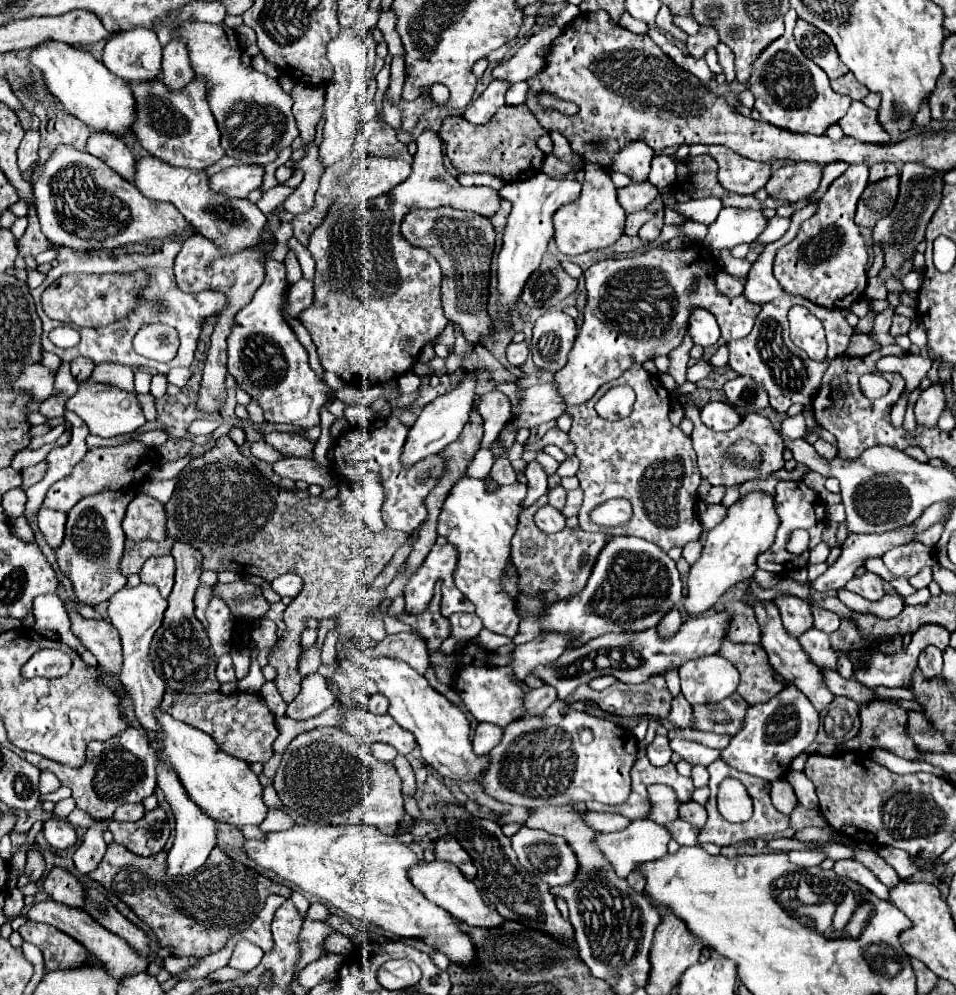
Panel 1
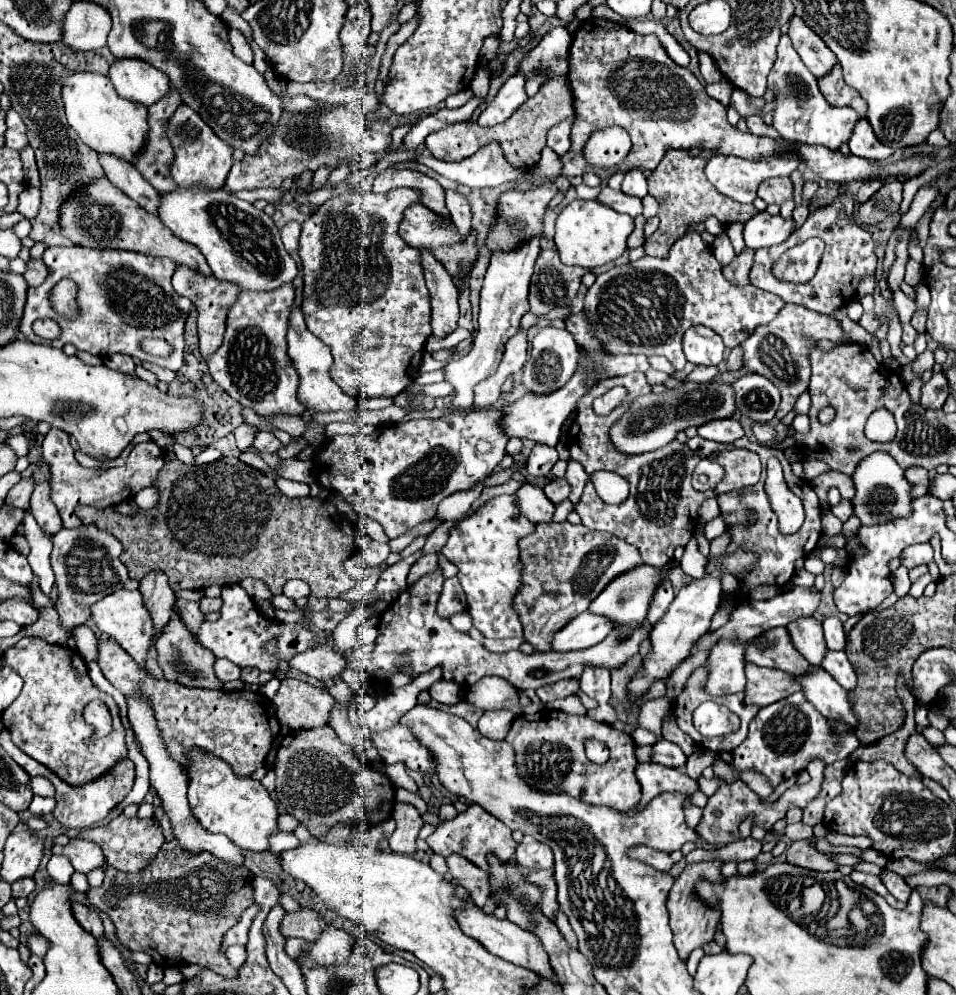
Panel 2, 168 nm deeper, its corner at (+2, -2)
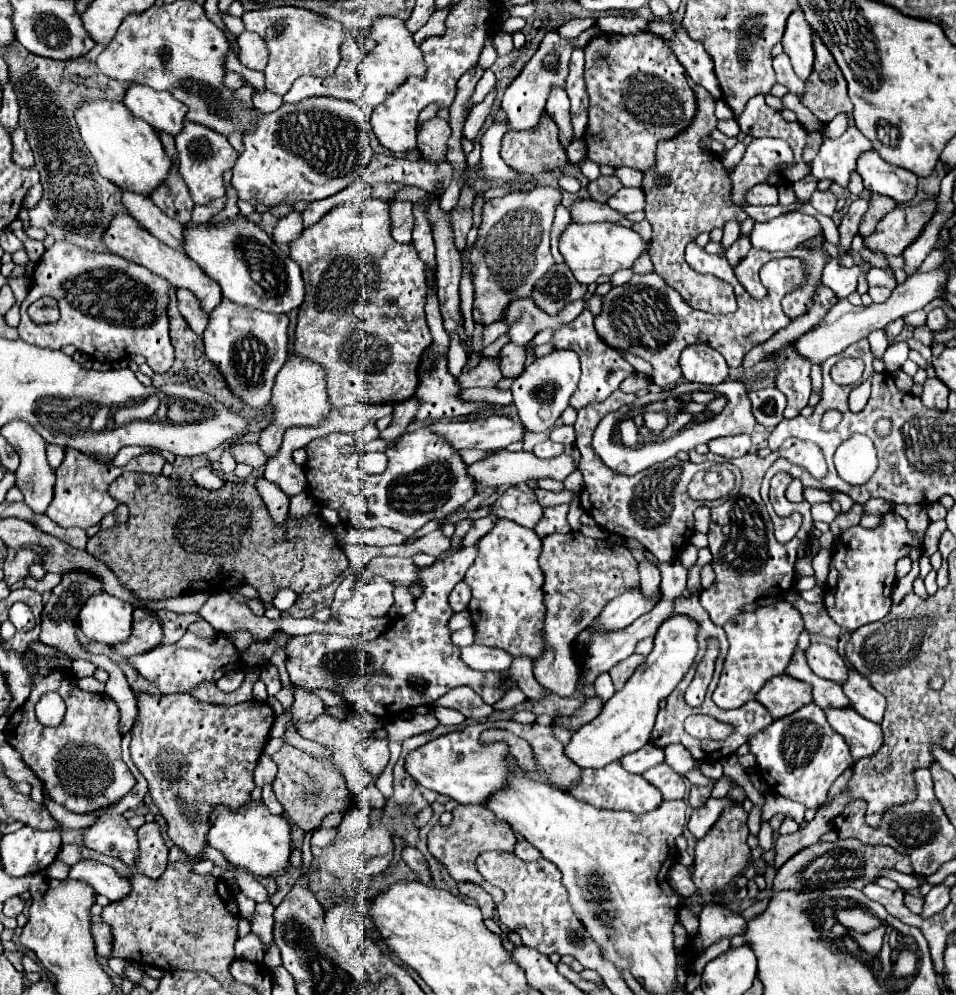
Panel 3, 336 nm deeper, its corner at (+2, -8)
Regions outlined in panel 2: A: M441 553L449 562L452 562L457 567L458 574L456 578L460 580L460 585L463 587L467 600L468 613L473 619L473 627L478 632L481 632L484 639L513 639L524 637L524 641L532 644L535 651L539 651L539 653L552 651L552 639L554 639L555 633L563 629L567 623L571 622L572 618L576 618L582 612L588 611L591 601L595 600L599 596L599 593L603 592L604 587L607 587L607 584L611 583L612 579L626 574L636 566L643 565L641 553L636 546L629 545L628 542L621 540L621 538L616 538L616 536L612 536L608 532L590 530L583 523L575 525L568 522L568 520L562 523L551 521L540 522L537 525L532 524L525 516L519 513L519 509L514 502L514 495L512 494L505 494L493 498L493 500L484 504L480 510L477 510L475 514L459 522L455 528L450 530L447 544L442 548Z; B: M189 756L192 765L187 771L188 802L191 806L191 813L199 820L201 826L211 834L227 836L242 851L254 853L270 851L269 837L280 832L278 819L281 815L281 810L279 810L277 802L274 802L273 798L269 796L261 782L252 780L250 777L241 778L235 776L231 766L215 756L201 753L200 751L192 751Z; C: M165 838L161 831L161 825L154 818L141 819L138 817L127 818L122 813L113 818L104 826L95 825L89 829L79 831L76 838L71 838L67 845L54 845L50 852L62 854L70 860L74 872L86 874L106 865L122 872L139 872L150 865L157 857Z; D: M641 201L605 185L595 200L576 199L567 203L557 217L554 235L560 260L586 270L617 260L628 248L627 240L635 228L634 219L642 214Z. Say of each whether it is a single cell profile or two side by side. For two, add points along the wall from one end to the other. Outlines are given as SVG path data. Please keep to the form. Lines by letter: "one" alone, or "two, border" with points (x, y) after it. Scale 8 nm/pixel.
A: two, border (536, 525), (518, 543), (521, 582), (514, 595), (513, 607), (524, 636)
B: one
C: two, border (76, 838), (79, 837), (93, 841), (102, 852), (106, 864)
D: two, border (596, 198), (600, 203), (604, 203), (616, 211), (627, 214), (633, 219)

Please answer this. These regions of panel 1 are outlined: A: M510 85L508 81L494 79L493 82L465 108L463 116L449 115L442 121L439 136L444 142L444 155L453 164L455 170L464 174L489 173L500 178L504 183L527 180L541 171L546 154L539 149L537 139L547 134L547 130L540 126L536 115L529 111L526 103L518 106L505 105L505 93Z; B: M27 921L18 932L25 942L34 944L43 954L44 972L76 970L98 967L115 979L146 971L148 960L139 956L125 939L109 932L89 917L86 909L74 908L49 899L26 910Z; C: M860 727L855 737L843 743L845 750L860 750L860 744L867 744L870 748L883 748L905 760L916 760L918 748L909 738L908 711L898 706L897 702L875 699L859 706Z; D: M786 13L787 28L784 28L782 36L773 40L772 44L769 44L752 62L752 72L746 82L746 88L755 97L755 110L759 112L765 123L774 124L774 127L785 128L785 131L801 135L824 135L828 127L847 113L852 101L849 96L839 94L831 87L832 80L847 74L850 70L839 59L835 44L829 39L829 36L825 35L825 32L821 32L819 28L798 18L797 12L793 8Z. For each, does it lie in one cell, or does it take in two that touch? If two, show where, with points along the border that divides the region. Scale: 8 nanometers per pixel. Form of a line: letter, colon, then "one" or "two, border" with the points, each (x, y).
A: two, border (504, 105), (484, 123), (478, 124), (461, 117)
B: two, border (28, 919), (49, 923), (67, 932), (95, 956), (107, 968), (108, 972)
C: one
D: two, border (798, 18), (793, 26), (793, 37), (796, 45), (831, 80)

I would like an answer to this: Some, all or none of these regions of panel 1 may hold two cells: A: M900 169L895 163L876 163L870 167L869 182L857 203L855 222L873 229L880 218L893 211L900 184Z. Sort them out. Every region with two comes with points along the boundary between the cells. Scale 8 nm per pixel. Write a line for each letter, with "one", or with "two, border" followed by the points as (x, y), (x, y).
A: two, border (898, 174), (883, 178), (869, 182)

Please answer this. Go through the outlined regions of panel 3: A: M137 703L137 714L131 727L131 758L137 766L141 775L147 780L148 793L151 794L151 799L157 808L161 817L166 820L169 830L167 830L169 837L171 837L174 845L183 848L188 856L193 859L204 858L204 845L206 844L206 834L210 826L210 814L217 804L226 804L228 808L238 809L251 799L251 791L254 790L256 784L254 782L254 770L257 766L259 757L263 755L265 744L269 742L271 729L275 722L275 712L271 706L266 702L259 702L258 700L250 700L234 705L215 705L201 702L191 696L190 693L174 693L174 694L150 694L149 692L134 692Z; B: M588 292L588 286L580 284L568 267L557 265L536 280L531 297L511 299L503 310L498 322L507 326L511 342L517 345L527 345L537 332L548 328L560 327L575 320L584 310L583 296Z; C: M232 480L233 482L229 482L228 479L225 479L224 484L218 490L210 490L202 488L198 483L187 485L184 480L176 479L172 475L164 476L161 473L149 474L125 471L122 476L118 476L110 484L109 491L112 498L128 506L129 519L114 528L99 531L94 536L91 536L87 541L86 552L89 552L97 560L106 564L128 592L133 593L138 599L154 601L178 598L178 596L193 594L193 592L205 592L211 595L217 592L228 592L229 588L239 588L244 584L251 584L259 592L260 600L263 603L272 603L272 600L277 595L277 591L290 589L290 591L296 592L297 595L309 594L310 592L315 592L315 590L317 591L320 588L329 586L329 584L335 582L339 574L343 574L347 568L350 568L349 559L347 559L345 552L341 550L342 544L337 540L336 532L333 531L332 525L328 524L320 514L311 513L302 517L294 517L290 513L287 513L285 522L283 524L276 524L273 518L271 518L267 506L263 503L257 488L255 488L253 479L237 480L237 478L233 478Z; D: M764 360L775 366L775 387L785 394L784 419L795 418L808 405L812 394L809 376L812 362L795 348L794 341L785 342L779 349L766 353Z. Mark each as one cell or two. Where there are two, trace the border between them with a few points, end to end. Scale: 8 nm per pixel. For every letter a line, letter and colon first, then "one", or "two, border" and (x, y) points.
A: one
B: two, border (531, 296), (532, 301), (549, 315), (556, 315), (568, 303), (576, 299), (582, 299)
C: one
D: one

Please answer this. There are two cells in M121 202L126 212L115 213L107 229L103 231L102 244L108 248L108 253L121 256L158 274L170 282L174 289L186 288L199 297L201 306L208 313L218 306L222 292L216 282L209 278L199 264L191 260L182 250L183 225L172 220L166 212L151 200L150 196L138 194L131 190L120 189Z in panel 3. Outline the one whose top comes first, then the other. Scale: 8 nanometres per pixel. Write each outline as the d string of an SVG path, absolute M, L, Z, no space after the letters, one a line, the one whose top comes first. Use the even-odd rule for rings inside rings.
M120 189L121 202L128 214L135 218L145 230L153 233L155 238L167 246L180 249L183 242L183 225L172 220L166 212L151 200L150 196L138 194L131 190Z
M126 212L115 213L112 217L111 223L107 226L107 229L103 231L102 244L108 248L108 253L121 256L134 262L147 269L153 274L158 274L162 278L165 278L170 282L174 289L186 288L194 292L195 296L199 297L201 306L208 313L214 310L215 306L218 306L219 301L222 299L222 292L216 282L209 278L199 264L196 264L194 260L191 260L185 251L171 246L167 246L155 238L152 232L145 230L135 218Z

